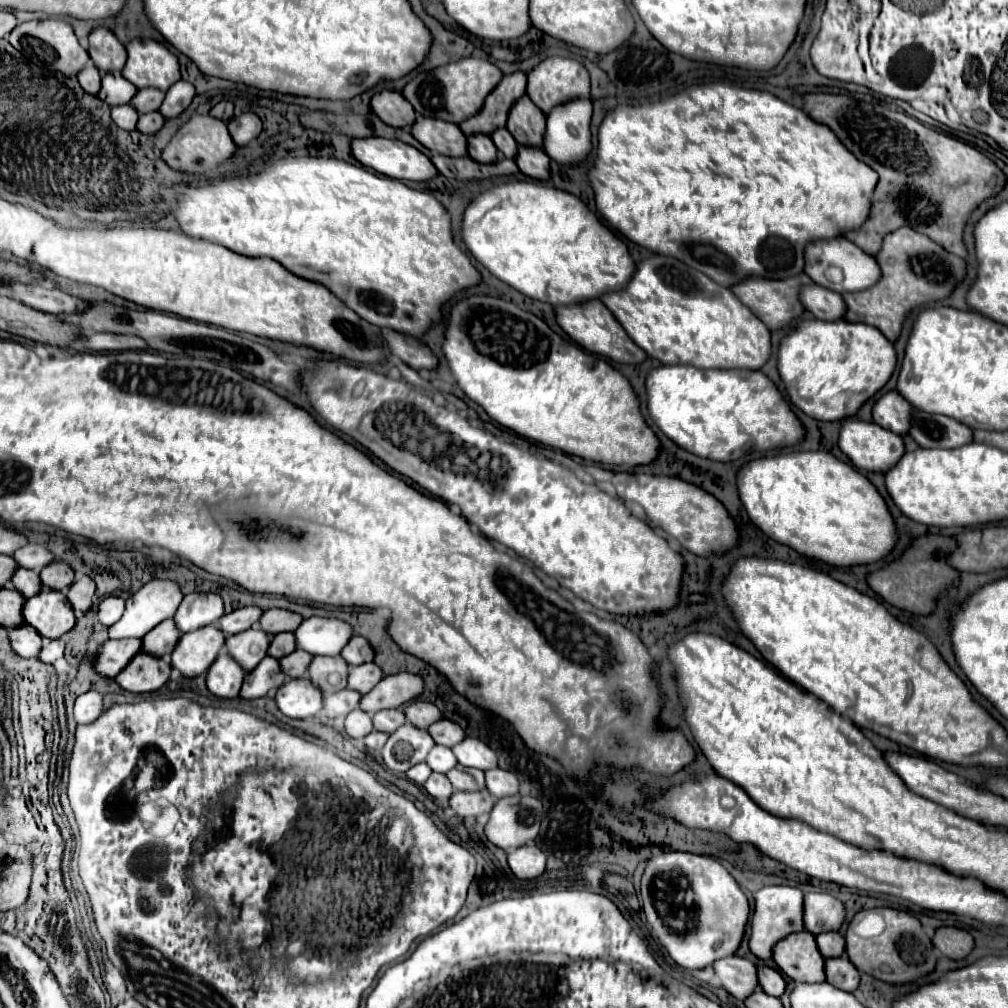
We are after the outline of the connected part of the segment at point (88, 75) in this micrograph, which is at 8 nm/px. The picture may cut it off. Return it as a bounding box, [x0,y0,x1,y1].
[78,62,102,96]

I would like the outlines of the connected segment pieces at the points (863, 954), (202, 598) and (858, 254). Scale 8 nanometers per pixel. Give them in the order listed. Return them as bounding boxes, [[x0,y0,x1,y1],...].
[[846,908,938,984],[174,594,224,632],[804,238,882,294]]

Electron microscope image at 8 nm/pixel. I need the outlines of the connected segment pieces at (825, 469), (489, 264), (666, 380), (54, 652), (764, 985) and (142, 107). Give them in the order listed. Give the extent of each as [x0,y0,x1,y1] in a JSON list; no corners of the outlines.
[[738,452,896,566],[462,182,636,306],[646,366,806,462],[40,640,64,664],[758,966,786,996],[130,88,164,114]]

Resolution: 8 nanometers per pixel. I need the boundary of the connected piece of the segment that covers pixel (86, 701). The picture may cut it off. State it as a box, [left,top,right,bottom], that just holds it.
[74,692,104,724]

